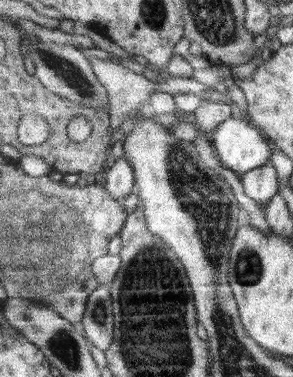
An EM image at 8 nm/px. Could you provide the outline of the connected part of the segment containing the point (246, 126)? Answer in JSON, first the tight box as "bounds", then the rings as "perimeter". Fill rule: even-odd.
{"bounds":[208,119,272,176],"perimeter":[[[226,119],[222,122],[211,134],[208,134],[208,138],[212,143],[213,149],[217,152],[219,161],[222,166],[231,169],[238,176],[252,171],[253,169],[261,168],[270,162],[270,155],[272,155],[272,149],[268,145],[268,139],[264,141],[262,136],[256,127],[252,127],[252,123],[246,120]]]}

